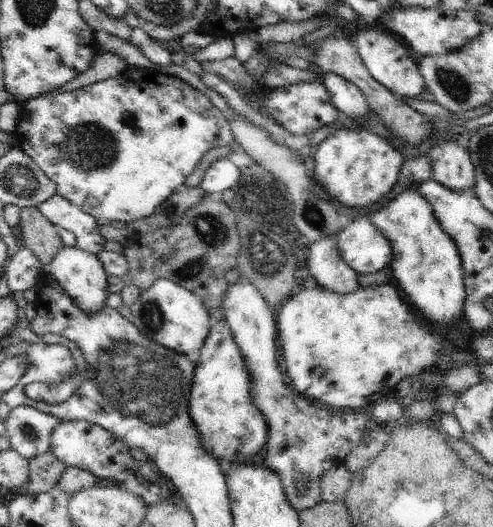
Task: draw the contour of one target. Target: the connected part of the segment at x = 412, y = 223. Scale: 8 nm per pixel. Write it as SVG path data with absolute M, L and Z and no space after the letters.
M404 190L371 219L392 246L394 258L388 264L392 268L392 283L403 292L417 315L426 316L438 330L448 326L448 322L458 322L466 298L462 260L458 246L434 218L430 202L417 190Z

